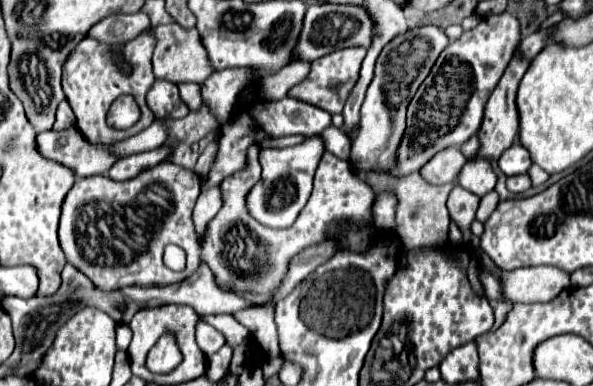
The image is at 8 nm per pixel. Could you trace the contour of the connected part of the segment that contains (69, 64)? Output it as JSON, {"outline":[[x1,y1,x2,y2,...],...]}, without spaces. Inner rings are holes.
{"outline":[[144,32,144,34,140,34,138,38,134,38,132,42,128,42,122,48,124,58,128,58,128,62,134,68,130,76,120,74,120,70,116,70,116,66,114,66,110,48,98,44,92,38,84,38,76,46,76,50,72,50,72,54,68,54,62,70,62,88,64,94,66,94,68,104,72,106,74,114,76,114,76,124,78,124,80,132,86,138,94,138,94,142,108,142,108,134,110,134,110,142,112,140,122,140,122,138,128,138,132,134,138,134,140,130,144,130,144,128,148,128,152,124,154,116,152,116,152,112,146,106,146,92,152,88,152,84,156,80,154,74,152,74,152,64,150,64,150,58,152,58,152,52,154,52,154,44,156,44,154,38,148,32],[120,94,132,94,136,98,140,110,144,112,144,116,138,122,138,124,142,124,142,128,136,124,136,126,130,126,128,130,112,130,106,124,108,108,112,106,112,102]]}

